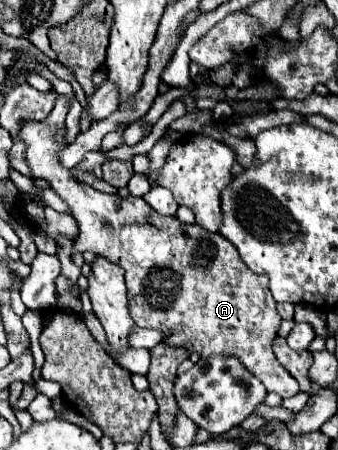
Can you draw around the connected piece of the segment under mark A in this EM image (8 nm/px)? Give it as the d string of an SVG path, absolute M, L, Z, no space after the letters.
M61 95L61 97L57 99L57 105L53 107L53 111L45 117L45 121L23 121L23 123L21 123L21 127L19 127L19 131L17 131L17 141L25 143L25 147L27 147L27 149L25 149L25 161L27 161L29 169L31 169L31 177L33 177L33 179L43 179L43 181L47 181L49 187L69 205L71 215L79 221L79 231L81 231L81 233L79 233L79 239L73 243L73 247L75 247L79 253L93 251L95 255L107 257L109 261L115 261L119 267L125 269L125 283L127 283L127 291L129 291L129 307L131 307L131 315L133 315L133 319L135 319L135 323L137 323L139 327L149 327L149 329L165 331L165 335L167 335L167 341L165 341L165 343L167 343L167 345L185 347L189 353L195 351L195 353L199 353L199 355L203 355L203 357L209 357L209 355L213 355L213 353L237 355L237 357L241 359L241 363L267 387L269 393L277 393L277 395L283 397L283 399L285 399L285 397L293 397L293 395L299 391L299 383L281 367L281 363L275 359L275 355L273 355L273 351L271 351L271 341L275 339L277 329L279 329L279 325L281 325L281 315L277 313L277 301L275 301L273 295L269 293L269 279L267 279L265 275L255 275L253 271L249 271L247 265L241 261L237 249L233 249L233 243L231 243L231 241L225 241L225 237L221 237L219 233L209 233L209 231L205 231L205 229L203 229L201 225L197 225L197 223L185 225L185 223L181 223L177 217L161 217L161 215L159 215L155 209L151 209L141 197L133 197L133 195L119 197L117 193L109 195L109 193L103 193L103 191L93 189L93 187L87 185L87 183L77 181L77 179L73 177L71 169L63 167L61 161L59 161L59 153L61 153L63 149L69 147L69 143L67 143L67 139L65 139L65 115L67 115L67 111L69 111L69 99L67 99L65 95Z

